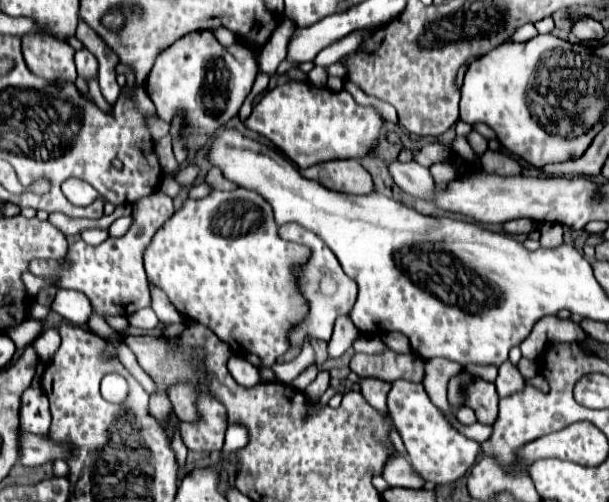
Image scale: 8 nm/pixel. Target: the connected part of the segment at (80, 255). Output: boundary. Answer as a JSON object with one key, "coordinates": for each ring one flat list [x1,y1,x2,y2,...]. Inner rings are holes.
{"coordinates":[[156,191,136,201,136,205,132,207,134,207,134,213,132,213,134,223,124,237,108,237,98,247,88,245,82,239,78,239,72,245,68,245,66,257,58,261,32,261,30,273,44,279,52,277,56,289,74,289,74,291,84,293,90,299,94,313,100,317,106,317,106,315,128,317,136,313,138,309,150,307,152,297,150,297,150,287,146,281,142,257,152,237,156,235,156,231,174,215,176,209,174,209,172,199,162,191],[66,261,68,261,68,267,64,267]]}

